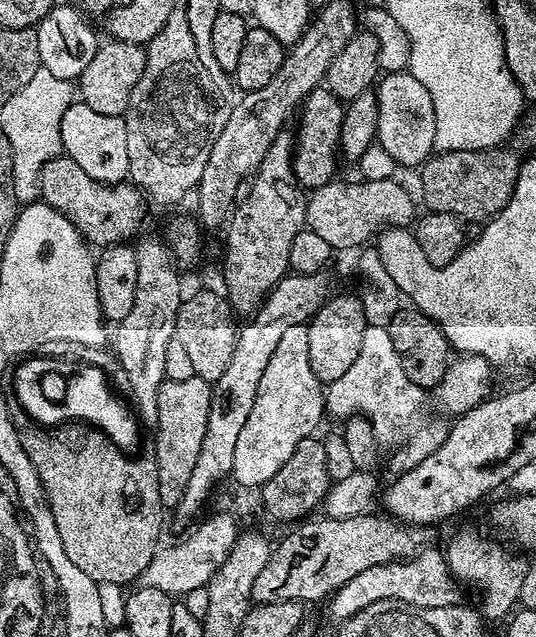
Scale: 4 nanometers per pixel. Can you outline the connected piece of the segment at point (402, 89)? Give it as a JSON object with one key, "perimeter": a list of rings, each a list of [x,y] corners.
{"perimeter":[[[411,71],[385,73],[377,83],[375,94],[379,102],[377,143],[402,166],[423,165],[435,151],[437,117],[430,92],[411,74]]]}

